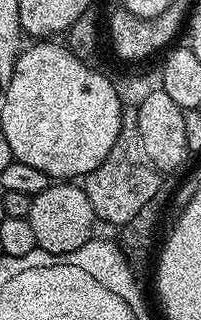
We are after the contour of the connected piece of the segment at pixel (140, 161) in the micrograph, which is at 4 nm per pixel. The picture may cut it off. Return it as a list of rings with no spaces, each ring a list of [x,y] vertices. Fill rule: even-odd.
[[[125,106],[120,113],[120,132],[114,141],[114,149],[90,174],[83,176],[82,186],[86,197],[90,197],[90,205],[94,209],[97,220],[101,224],[113,223],[116,229],[124,226],[142,205],[155,199],[162,190],[162,172],[146,157],[146,149],[142,146],[142,133],[138,133],[138,117],[136,107]]]

